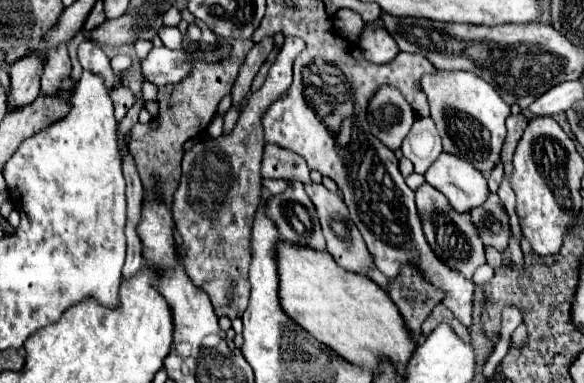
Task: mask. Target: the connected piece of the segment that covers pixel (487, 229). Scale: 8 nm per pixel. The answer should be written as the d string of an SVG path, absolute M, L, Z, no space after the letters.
M490 194L482 206L472 208L470 216L486 248L496 248L498 252L504 252L508 248L510 222L498 194Z

